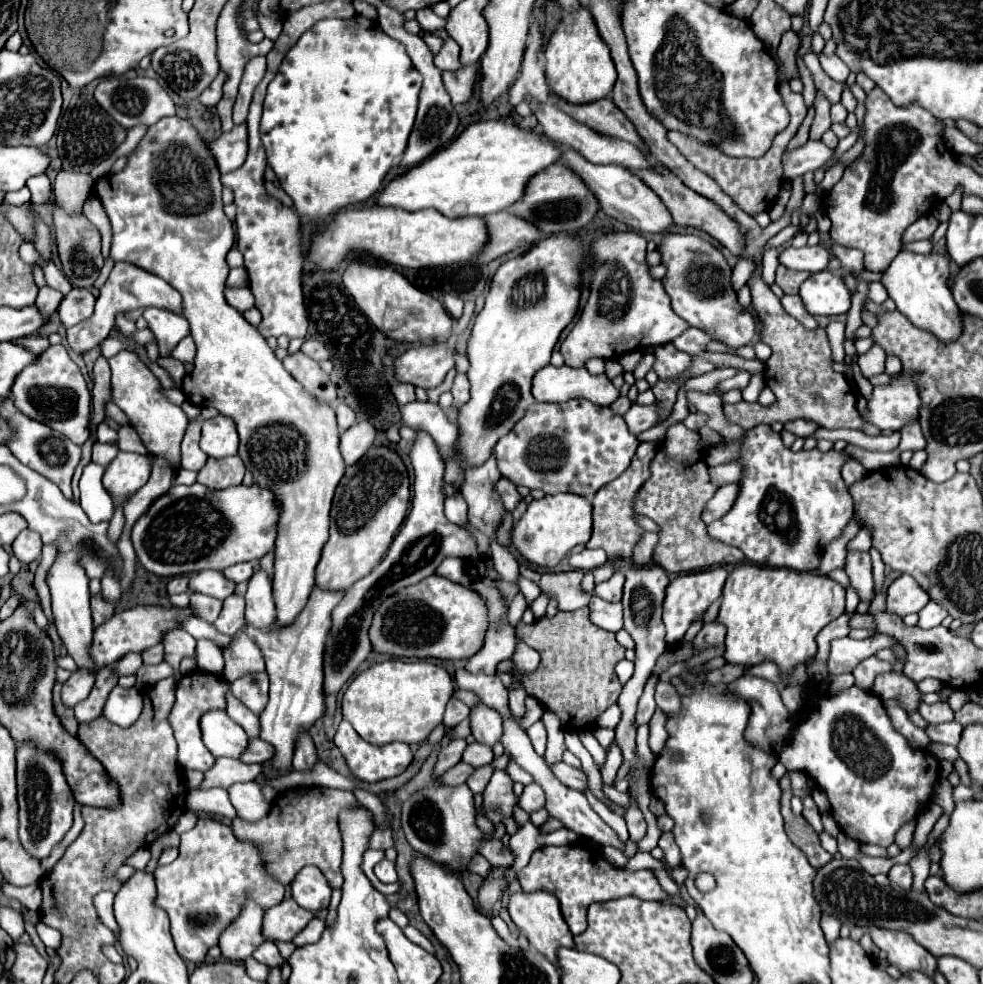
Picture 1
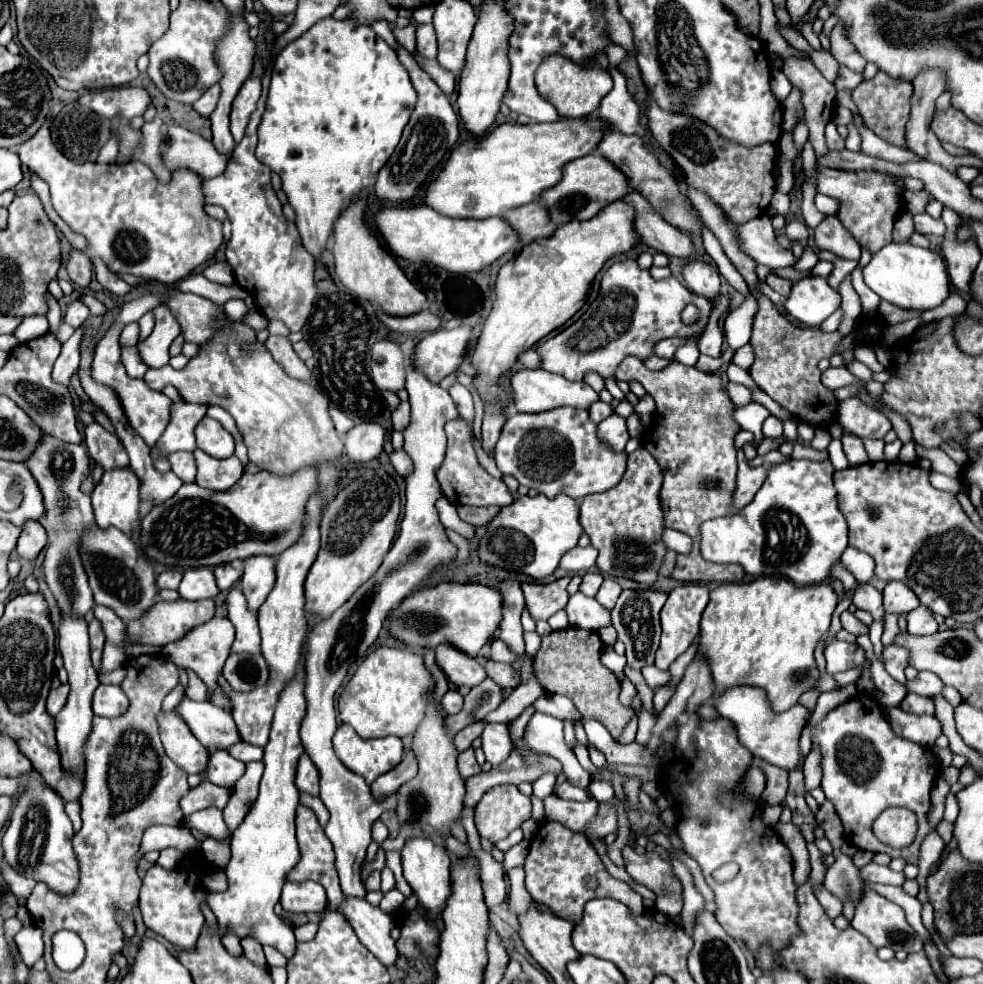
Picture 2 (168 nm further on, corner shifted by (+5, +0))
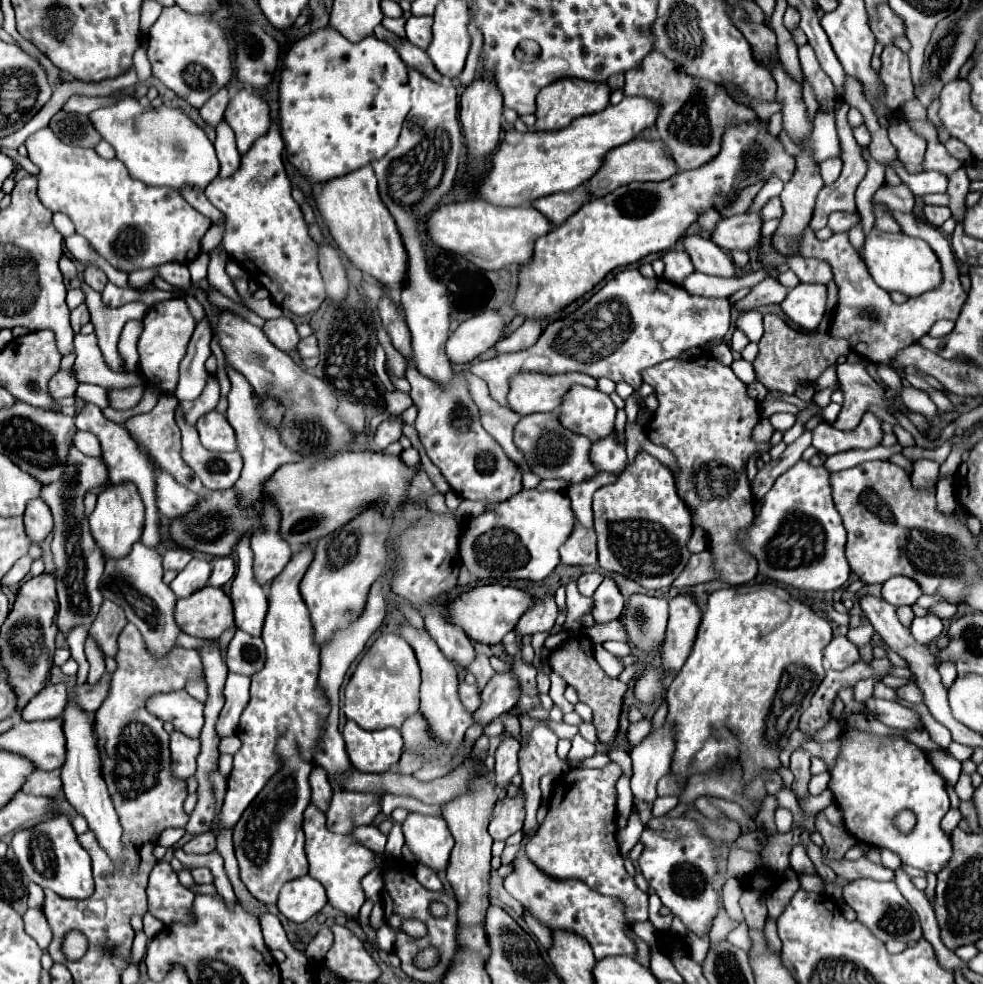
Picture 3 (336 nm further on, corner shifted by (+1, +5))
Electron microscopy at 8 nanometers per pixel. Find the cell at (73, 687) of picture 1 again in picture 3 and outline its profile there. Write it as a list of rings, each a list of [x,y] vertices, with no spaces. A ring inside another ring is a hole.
[[[63,683],[47,685],[25,705],[25,711],[21,711],[21,719],[23,721],[55,719],[63,713],[65,705],[67,705],[67,687]]]

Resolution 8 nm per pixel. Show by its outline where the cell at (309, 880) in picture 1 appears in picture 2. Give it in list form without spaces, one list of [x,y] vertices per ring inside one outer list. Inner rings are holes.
[[[313,880],[287,882],[281,892],[281,906],[285,912],[295,912],[295,914],[323,912],[323,908],[327,906],[325,888]]]

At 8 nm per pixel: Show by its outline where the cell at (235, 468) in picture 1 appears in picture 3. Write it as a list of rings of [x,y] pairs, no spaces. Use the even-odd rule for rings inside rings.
[[[181,405],[175,407],[175,421],[181,429],[181,457],[195,471],[195,475],[203,481],[203,487],[209,491],[231,489],[239,479],[243,461],[237,451],[233,453],[215,453],[207,451],[193,425],[185,425],[185,417],[181,417]]]

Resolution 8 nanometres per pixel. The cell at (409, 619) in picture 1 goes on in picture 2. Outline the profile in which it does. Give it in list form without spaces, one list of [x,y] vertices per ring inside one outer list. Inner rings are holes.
[[[443,582],[431,588],[423,588],[407,596],[399,606],[395,606],[387,618],[385,626],[389,634],[413,648],[437,648],[437,644],[451,644],[463,654],[477,656],[491,632],[497,630],[501,622],[501,594],[483,584],[457,584]]]

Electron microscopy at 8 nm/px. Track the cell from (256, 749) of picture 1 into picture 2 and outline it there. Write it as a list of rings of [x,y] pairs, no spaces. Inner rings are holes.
[[[237,742],[235,746],[231,746],[227,750],[233,758],[241,760],[241,762],[253,762],[253,760],[261,760],[263,758],[263,748],[253,746],[249,742]]]

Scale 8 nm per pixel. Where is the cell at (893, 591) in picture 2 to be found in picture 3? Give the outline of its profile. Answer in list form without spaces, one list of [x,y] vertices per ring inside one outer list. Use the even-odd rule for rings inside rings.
[[[891,577],[889,581],[883,583],[881,589],[881,597],[895,607],[913,605],[921,595],[923,595],[921,587],[917,585],[917,581],[909,577]]]

